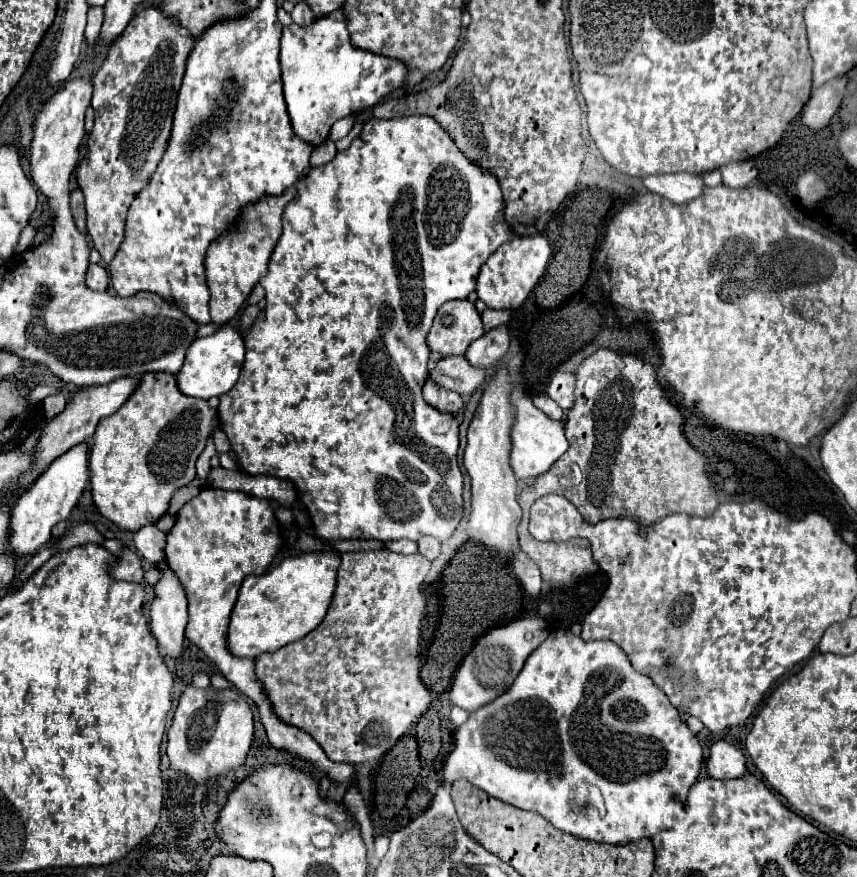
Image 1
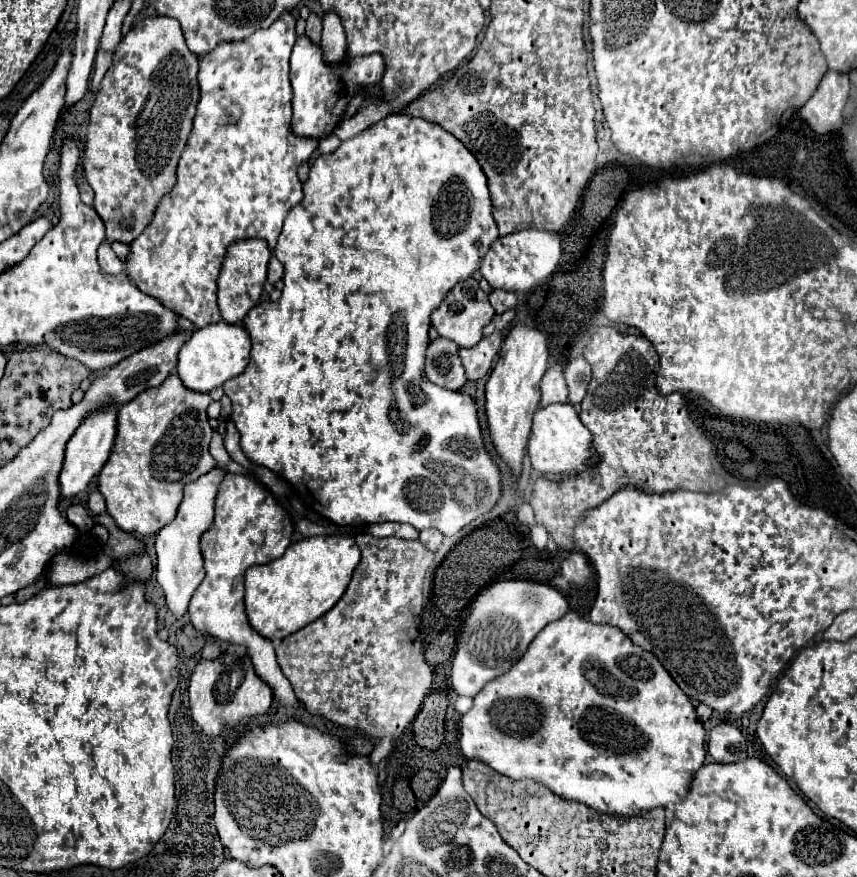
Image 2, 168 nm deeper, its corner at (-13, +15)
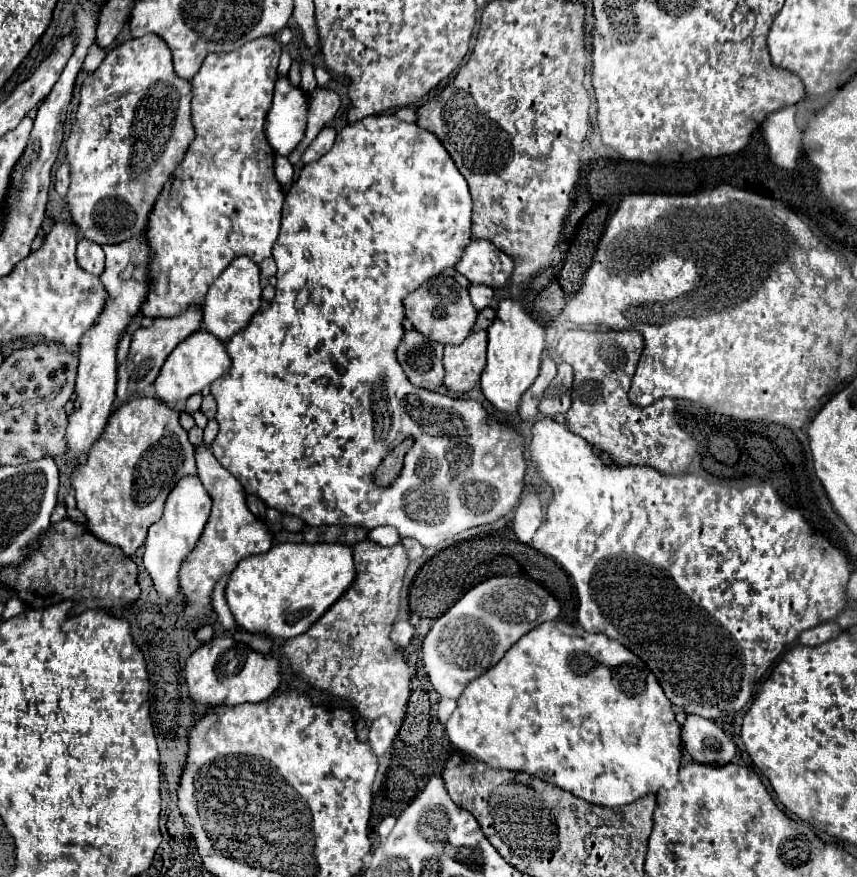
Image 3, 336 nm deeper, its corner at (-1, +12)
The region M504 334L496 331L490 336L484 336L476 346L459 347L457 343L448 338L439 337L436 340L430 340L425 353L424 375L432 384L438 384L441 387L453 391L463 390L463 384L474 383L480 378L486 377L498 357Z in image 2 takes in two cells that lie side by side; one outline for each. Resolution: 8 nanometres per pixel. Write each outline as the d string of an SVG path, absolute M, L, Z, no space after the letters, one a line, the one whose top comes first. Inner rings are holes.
M496 331L490 336L484 336L476 346L460 347L458 356L462 361L469 383L474 383L490 373L498 357L503 337L504 334Z
M448 338L430 340L424 356L424 375L432 384L453 391L463 390L463 384L469 384L458 350L459 345Z

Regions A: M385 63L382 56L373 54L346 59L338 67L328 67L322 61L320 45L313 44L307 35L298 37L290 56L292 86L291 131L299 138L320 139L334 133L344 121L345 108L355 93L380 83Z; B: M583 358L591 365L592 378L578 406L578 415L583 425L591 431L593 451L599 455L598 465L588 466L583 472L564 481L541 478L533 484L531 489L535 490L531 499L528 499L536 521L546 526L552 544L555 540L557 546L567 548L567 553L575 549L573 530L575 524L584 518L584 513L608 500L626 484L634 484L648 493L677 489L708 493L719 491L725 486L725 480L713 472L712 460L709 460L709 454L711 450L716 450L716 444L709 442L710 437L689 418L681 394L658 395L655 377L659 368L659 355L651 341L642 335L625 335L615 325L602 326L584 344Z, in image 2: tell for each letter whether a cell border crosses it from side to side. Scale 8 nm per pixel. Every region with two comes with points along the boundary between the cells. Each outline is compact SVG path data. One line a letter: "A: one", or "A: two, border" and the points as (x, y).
A: one
B: one

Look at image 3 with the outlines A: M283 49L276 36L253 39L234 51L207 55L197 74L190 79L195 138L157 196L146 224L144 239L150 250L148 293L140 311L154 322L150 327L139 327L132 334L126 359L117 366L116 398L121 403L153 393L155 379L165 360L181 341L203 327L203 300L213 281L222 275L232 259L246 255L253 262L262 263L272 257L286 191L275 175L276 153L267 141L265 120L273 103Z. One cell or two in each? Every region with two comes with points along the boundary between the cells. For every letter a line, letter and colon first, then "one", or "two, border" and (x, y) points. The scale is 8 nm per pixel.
A: two, border (200, 309), (197, 306), (190, 306), (178, 314), (168, 317), (158, 316), (154, 320)

